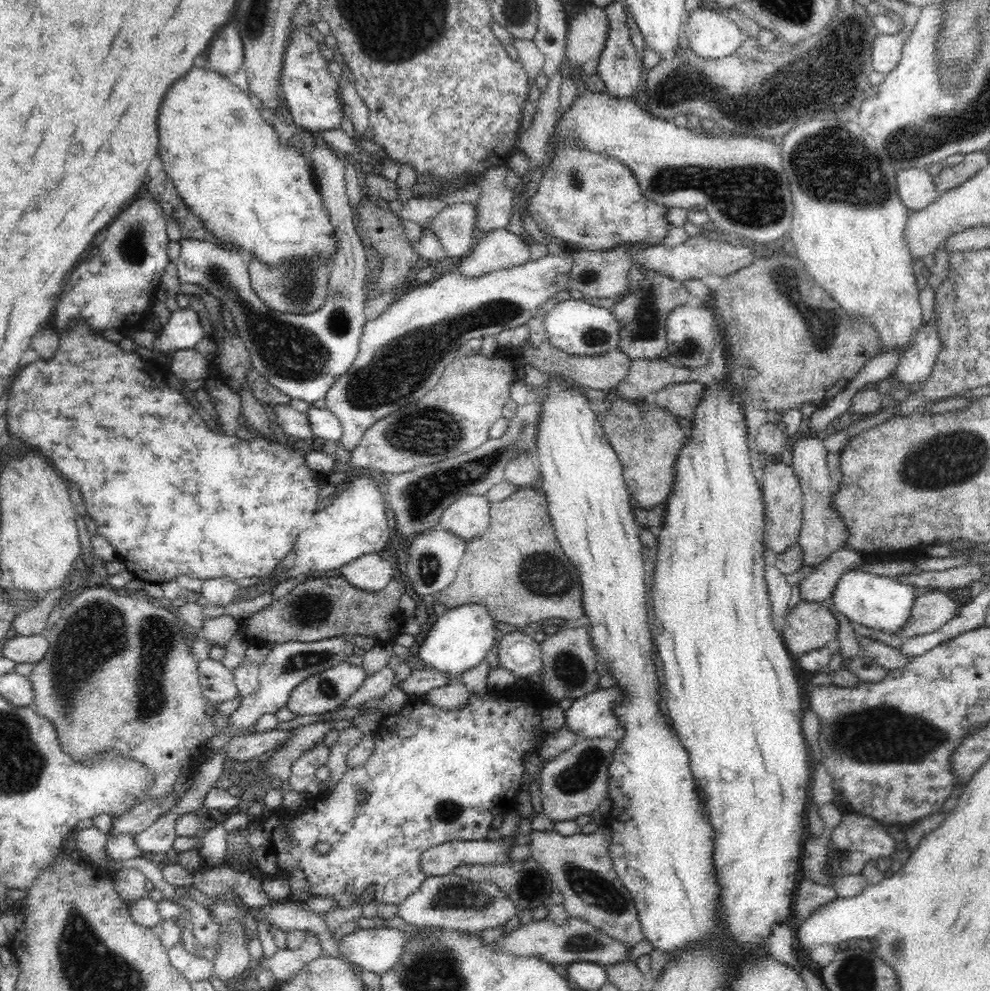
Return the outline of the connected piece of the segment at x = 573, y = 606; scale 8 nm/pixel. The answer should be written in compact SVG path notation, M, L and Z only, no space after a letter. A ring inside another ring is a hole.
M522 488L501 502L489 503L489 513L490 524L486 532L465 544L461 566L454 582L436 594L439 608L443 610L460 605L480 605L488 611L492 621L505 622L517 630L549 618L572 620L584 616L579 575L559 545L546 497L534 489Z

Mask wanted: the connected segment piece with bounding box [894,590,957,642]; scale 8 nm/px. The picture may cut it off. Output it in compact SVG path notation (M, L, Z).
M929 591L924 596L915 598L906 624L894 632L902 642L930 634L956 616L956 604L944 591Z

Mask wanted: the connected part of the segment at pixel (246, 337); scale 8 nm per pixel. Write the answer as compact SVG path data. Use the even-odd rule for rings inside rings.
M325 143L308 146L306 160L310 175L314 175L316 189L320 193L324 211L328 213L336 250L332 256L329 274L330 288L322 310L314 314L280 314L268 309L258 299L250 285L249 272L242 257L236 251L224 250L214 241L182 238L177 259L178 281L181 284L199 285L218 299L234 317L236 330L244 341L252 358L254 370L264 376L271 386L292 399L312 404L324 399L326 390L334 378L344 374L358 353L358 342L365 326L365 297L363 288L366 277L364 247L354 231L351 202L344 180L344 162L339 154Z

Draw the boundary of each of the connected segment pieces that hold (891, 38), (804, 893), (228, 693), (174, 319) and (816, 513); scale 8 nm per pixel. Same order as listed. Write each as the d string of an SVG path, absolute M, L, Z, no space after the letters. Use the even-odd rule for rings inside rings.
M878 34L873 40L871 50L873 70L884 76L894 70L902 54L903 42L904 39L899 34Z
M810 881L800 882L800 886L796 890L796 902L794 902L794 920L802 922L820 906L834 900L837 900L834 886L822 886Z
M206 659L198 662L199 681L203 695L212 704L226 702L238 696L238 689L231 671L223 663L214 659Z
M191 309L172 313L163 327L159 334L134 331L136 334L133 338L140 347L148 351L168 354L170 351L192 350L206 336L196 312Z
M797 436L789 446L793 455L793 471L798 479L803 494L803 519L797 540L802 549L803 567L814 567L815 570L836 551L844 548L847 543L847 526L839 517L833 503L833 485L829 477L826 449L821 436Z

